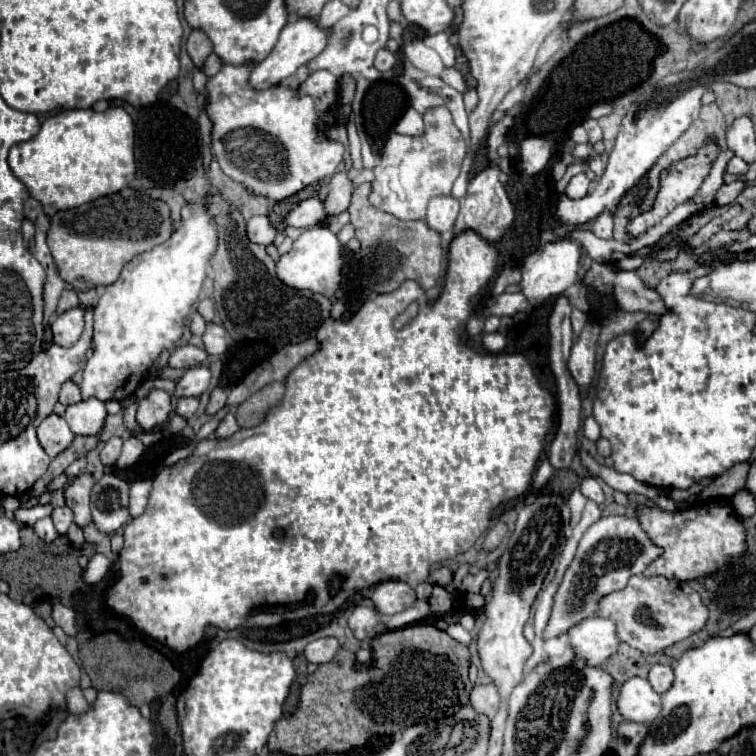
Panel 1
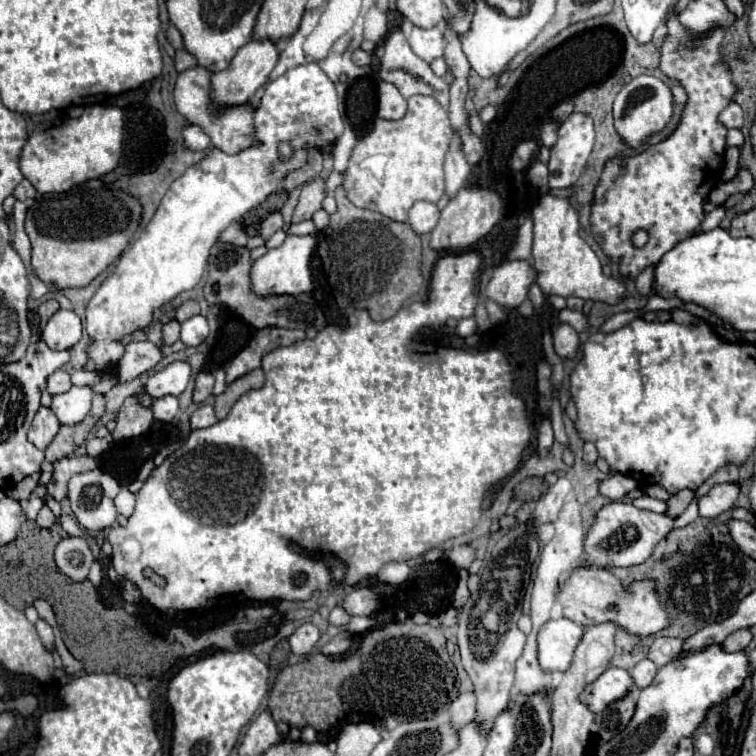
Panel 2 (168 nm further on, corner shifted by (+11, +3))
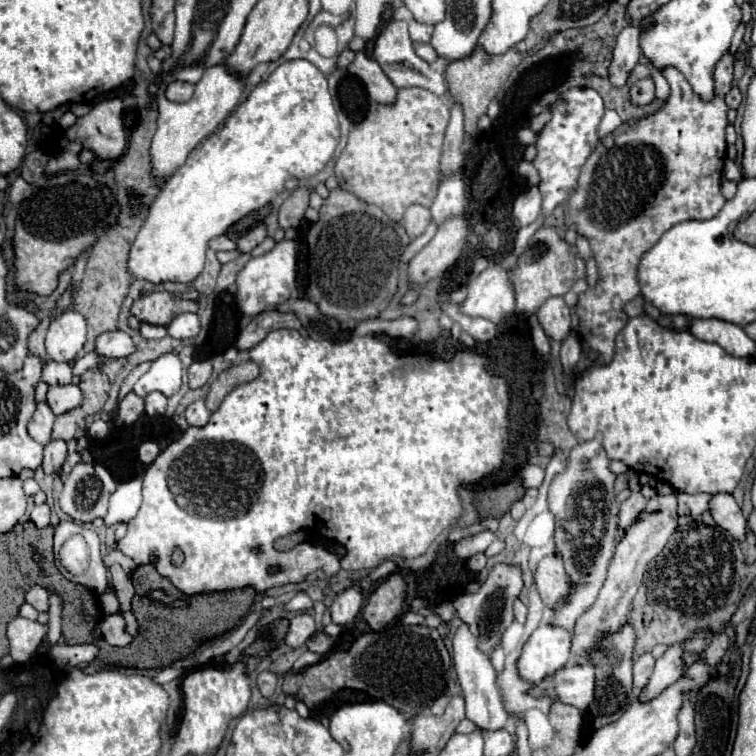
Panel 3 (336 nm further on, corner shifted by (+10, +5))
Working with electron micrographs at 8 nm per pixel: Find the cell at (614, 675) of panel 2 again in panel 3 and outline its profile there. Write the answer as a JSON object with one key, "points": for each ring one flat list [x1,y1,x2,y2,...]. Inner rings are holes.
{"points":[[592,664,584,666,564,666,554,674,554,678,546,678,540,682,532,694,548,694,558,696,564,704,572,704,580,710,586,710,594,700,596,690,596,672]]}

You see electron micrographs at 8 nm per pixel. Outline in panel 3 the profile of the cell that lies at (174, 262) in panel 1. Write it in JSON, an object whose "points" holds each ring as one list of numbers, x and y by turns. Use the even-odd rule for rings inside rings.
{"points":[[308,60,284,62,268,76,266,82,258,84,236,112,230,114,224,128,208,136,204,144,196,146,184,166,166,180,150,204,148,216,132,244,128,272,134,278,148,280,152,284,194,282,204,268,208,242,214,236,224,234,240,218,274,200,284,190,284,182,288,178,310,178,318,174,336,152,341,154,342,150,338,150,342,140,340,112,344,109,328,87,327,76]]}

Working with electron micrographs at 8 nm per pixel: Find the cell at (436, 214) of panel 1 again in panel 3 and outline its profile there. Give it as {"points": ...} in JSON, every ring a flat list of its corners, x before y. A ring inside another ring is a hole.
{"points":[[422,204,410,206,410,208,406,210,404,218,402,218,402,224,404,224,404,228,406,228,406,232,408,232,410,238,420,236,430,222,432,222,430,208,426,208,426,206,422,206]]}

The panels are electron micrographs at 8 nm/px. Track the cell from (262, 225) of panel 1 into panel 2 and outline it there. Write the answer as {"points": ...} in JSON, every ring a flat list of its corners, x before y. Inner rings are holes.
{"points":[[235,222,235,224,231,224,227,230,221,232,219,242,223,242,223,244,233,244,233,246,245,246,245,244,247,244,247,234,243,232,241,224]]}

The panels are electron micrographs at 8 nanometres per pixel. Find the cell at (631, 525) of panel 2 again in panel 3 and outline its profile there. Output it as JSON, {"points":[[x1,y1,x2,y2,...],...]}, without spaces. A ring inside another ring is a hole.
{"points":[[628,470,630,472,630,490,632,490,632,496,620,504,620,512,618,512,618,518,620,518,620,524,618,524,618,530,620,534,624,536,624,532,640,518,640,514,646,510,646,498,640,494,640,484,638,484,638,474,634,470]]}

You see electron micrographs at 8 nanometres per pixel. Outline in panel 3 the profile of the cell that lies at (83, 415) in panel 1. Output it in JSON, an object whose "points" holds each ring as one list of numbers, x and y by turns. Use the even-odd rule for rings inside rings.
{"points":[[68,384,68,386,50,386,46,402,52,408,52,412,60,416,74,408,80,408,82,400,84,400,82,390,76,384]]}

